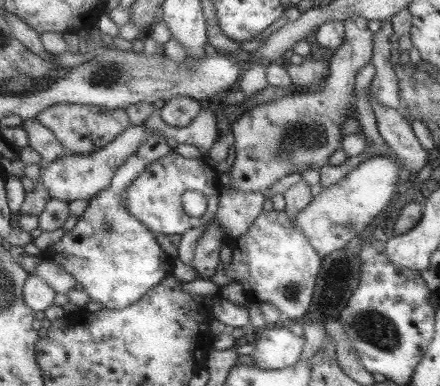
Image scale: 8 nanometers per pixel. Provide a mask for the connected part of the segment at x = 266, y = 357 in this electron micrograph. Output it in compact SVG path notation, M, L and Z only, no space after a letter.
M285 326L267 327L254 342L256 349L251 356L263 370L273 370L294 365L304 351L304 341Z

